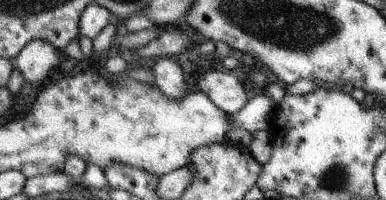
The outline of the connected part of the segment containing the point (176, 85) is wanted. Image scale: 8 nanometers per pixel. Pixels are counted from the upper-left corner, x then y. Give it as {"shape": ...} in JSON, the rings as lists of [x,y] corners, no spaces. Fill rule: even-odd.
{"shape":[[[171,56],[155,60],[153,67],[153,81],[169,98],[181,98],[189,90],[184,81],[184,70],[178,61]]]}

